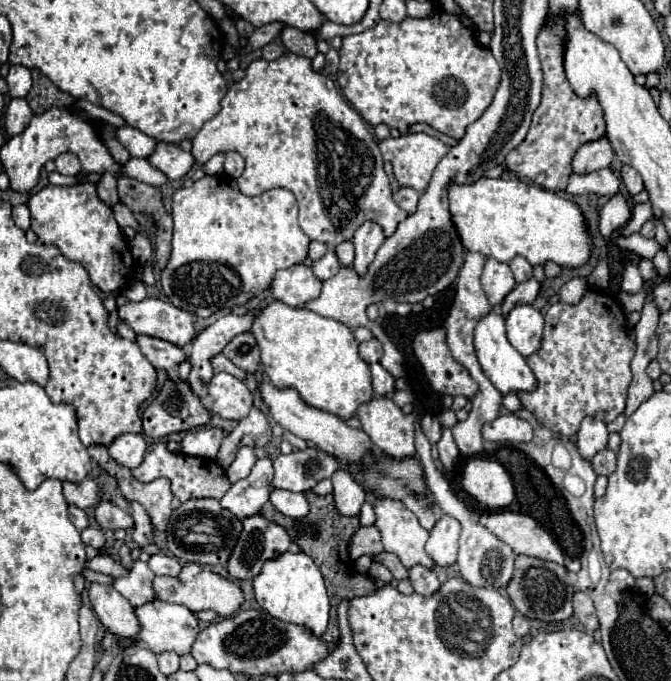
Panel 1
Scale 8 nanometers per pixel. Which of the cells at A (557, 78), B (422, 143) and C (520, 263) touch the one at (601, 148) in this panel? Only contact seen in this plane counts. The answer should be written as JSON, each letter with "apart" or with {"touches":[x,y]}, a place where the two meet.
{"A":{"touches":[579,147]},"B":"apart","C":"apart"}

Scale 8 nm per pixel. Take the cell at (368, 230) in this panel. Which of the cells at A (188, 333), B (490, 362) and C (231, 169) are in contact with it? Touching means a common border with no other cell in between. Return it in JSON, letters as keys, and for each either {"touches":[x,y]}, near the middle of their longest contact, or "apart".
{"A":"apart","B":"apart","C":"apart"}

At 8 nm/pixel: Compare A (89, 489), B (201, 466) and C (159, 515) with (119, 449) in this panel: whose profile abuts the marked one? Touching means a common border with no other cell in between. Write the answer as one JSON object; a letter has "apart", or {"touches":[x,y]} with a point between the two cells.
{"A":"apart","B":{"touches":[143,457]},"C":{"touches":[116,461]}}

